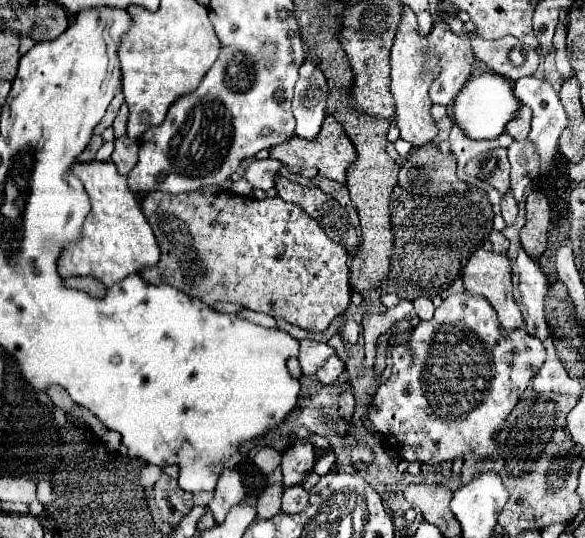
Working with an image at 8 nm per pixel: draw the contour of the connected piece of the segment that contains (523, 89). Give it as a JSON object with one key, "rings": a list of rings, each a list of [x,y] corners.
{"rings":[[[527,75],[527,77],[521,77],[515,81],[515,95],[519,97],[521,105],[527,105],[531,107],[533,111],[533,123],[531,123],[531,131],[529,131],[529,141],[535,145],[537,149],[537,155],[539,155],[539,161],[541,161],[541,167],[539,167],[539,175],[545,175],[557,155],[557,143],[559,143],[559,135],[561,131],[565,129],[565,125],[569,123],[569,117],[559,101],[559,95],[557,91],[553,89],[553,85],[545,79],[537,79],[533,75]]]}

